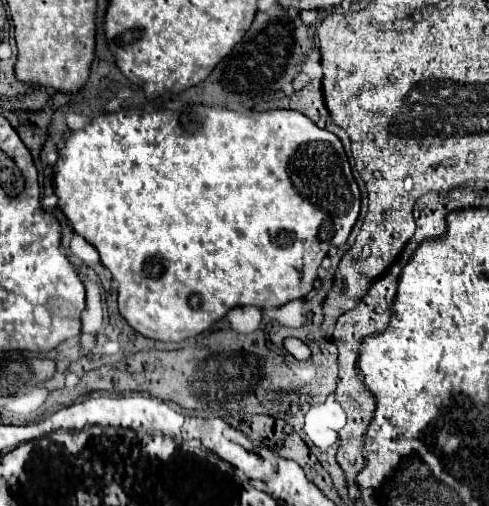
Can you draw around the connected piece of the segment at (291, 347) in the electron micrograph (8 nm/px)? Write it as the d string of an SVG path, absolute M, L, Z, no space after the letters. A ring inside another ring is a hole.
M286 338L284 340L284 347L289 354L293 355L295 359L299 359L299 361L305 361L305 359L309 359L309 357L311 357L309 347L297 338Z

